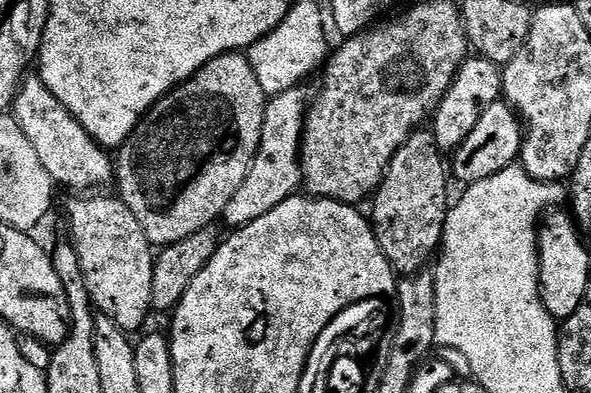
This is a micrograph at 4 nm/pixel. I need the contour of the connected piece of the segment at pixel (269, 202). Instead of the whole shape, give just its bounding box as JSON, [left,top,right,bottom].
[223,86,311,230]

